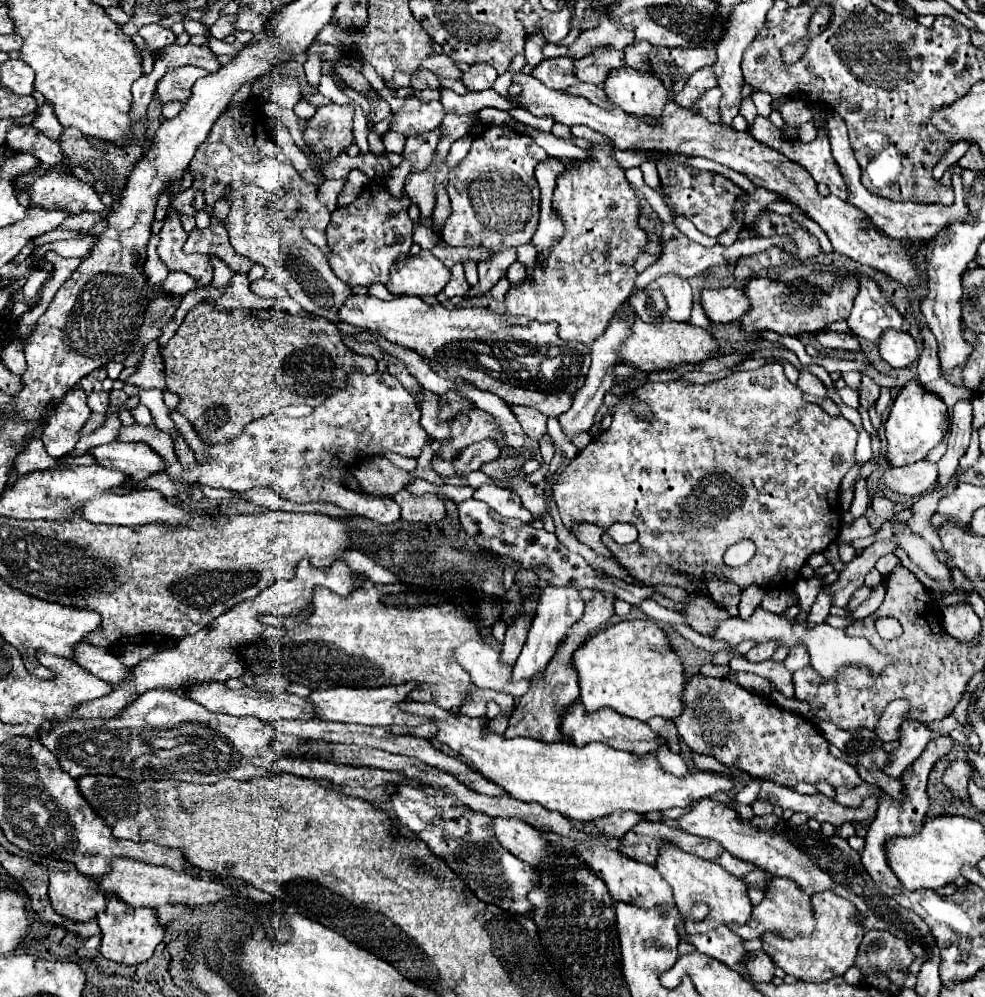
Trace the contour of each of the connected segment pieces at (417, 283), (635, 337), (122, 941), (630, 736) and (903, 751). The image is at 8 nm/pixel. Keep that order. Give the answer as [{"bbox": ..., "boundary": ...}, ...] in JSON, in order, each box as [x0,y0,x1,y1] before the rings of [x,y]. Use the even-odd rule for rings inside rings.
[{"bbox":[386,250,450,296],"boundary":[[[428,250],[396,262],[386,288],[396,296],[440,294],[450,280],[450,270]]]},{"bbox":[622,318,720,372],"boundary":[[[636,318],[636,324],[632,328],[632,336],[622,348],[622,358],[626,364],[632,364],[634,368],[654,372],[654,370],[670,370],[684,364],[700,364],[710,360],[720,350],[718,340],[702,328],[696,328],[686,322],[664,322],[660,326],[652,326]]]},{"bbox":[96,896,164,966],"boundary":[[[114,896],[108,900],[108,906],[106,906],[106,912],[102,914],[102,918],[96,918],[96,920],[102,930],[102,944],[100,944],[102,956],[112,962],[126,964],[126,966],[134,966],[134,964],[148,960],[154,954],[154,948],[164,938],[164,928],[158,924],[156,910],[132,908]]]},{"bbox":[560,700,688,776],"boundary":[[[576,700],[576,704],[568,706],[568,710],[564,710],[564,718],[560,720],[560,732],[564,736],[570,736],[574,740],[576,746],[584,746],[590,742],[602,742],[606,746],[612,746],[616,750],[630,750],[638,756],[648,754],[650,750],[658,750],[658,760],[662,764],[664,770],[672,772],[674,776],[684,776],[688,772],[684,760],[680,754],[672,754],[670,748],[666,746],[664,740],[660,740],[646,722],[616,714],[614,710],[598,710],[596,714],[584,714],[584,706],[580,706],[580,700]]]},{"bbox":[884,722,932,778],"boundary":[[[904,722],[904,726],[900,726],[900,746],[892,752],[892,762],[888,762],[884,774],[900,778],[900,774],[922,754],[930,734],[932,732],[922,722]]]}]

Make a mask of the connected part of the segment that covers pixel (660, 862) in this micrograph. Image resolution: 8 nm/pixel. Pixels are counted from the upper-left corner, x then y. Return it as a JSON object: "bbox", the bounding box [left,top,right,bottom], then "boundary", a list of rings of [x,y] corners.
{"bbox":[656,842,752,934],"boundary":[[[662,842],[660,844],[660,854],[658,854],[658,860],[656,860],[656,868],[664,876],[664,880],[672,886],[676,906],[682,914],[688,914],[688,910],[692,908],[692,900],[702,900],[706,906],[710,906],[710,912],[702,922],[692,922],[690,920],[688,924],[684,924],[686,932],[690,932],[690,934],[708,932],[708,930],[714,930],[716,926],[728,924],[728,922],[746,924],[746,920],[750,918],[752,902],[748,898],[748,892],[746,892],[748,888],[746,888],[744,880],[736,878],[734,874],[724,870],[720,864],[714,864],[714,862],[704,860],[700,856],[686,854],[676,844]]]}

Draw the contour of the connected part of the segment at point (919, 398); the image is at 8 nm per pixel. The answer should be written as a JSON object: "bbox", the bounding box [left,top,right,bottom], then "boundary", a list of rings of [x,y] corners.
{"bbox":[886,380,948,466],"boundary":[[[916,380],[906,382],[898,392],[890,416],[886,420],[886,440],[888,440],[888,462],[890,466],[904,466],[918,460],[924,460],[926,454],[944,438],[948,432],[948,408],[940,396],[924,390]]]}

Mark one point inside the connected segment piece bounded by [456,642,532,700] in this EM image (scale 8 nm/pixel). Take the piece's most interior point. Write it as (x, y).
(483, 663)

